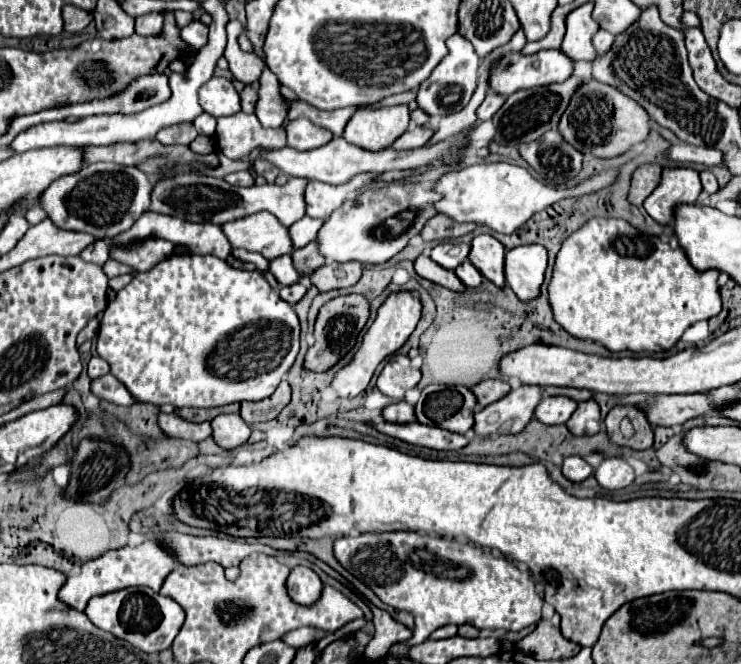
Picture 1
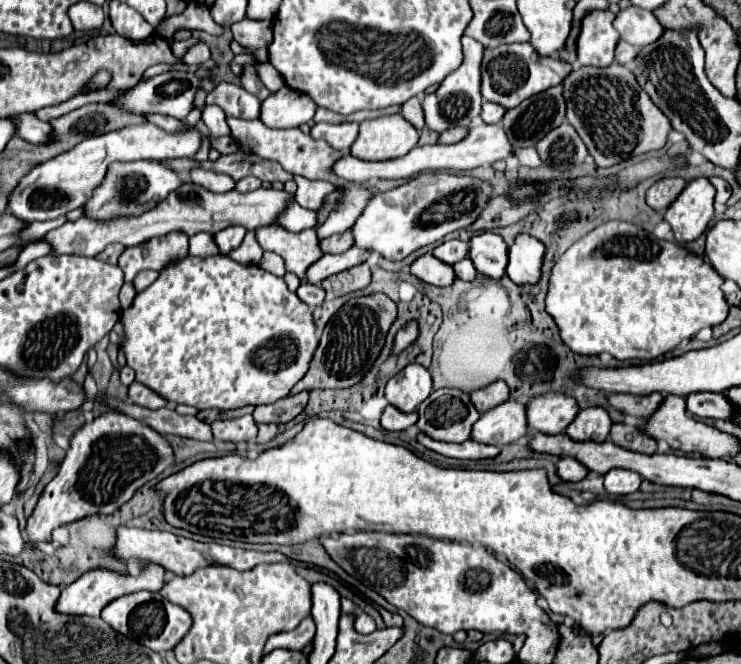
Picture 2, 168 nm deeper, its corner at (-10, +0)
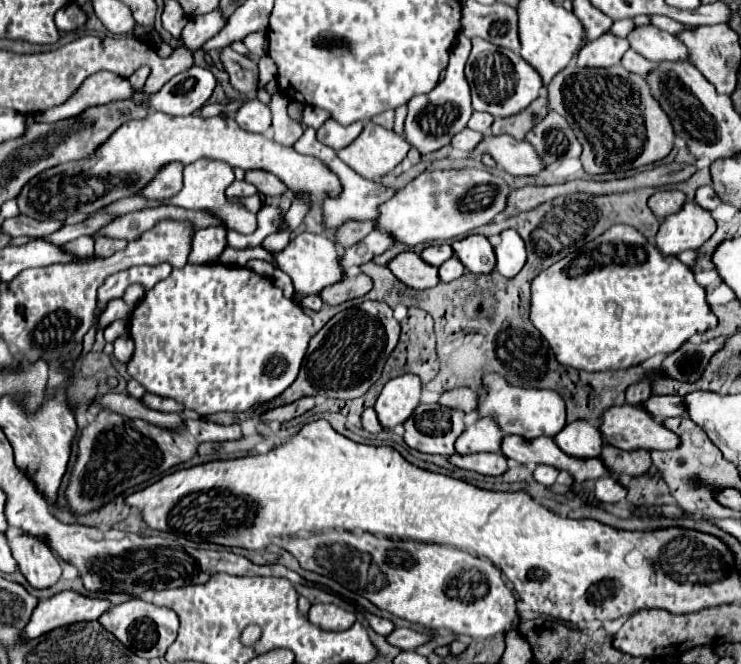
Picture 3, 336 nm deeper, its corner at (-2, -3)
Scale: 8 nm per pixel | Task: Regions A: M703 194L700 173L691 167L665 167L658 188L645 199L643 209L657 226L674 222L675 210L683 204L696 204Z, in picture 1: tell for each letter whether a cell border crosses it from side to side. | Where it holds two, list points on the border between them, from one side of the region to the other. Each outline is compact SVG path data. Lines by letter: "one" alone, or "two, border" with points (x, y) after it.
A: one

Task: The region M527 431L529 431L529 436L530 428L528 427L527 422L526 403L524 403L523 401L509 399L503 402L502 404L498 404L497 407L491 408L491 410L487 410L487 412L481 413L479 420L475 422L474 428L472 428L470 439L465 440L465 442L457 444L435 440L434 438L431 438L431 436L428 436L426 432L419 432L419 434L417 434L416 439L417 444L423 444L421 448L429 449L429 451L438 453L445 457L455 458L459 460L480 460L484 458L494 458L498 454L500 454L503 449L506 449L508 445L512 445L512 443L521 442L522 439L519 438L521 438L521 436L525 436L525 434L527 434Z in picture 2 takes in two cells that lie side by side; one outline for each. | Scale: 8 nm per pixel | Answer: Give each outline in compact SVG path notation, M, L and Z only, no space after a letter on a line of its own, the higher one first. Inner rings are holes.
M509 399L502 404L498 404L497 407L481 413L479 420L475 422L474 428L472 428L470 439L475 440L475 442L482 442L482 444L491 444L503 450L512 443L521 442L522 439L519 438L525 436L527 431L529 431L529 436L530 428L527 422L526 403Z
M426 432L417 434L417 444L423 444L421 448L438 453L445 457L459 460L480 460L484 458L494 458L502 452L497 446L482 444L473 439L465 440L460 444L435 440L428 436Z

